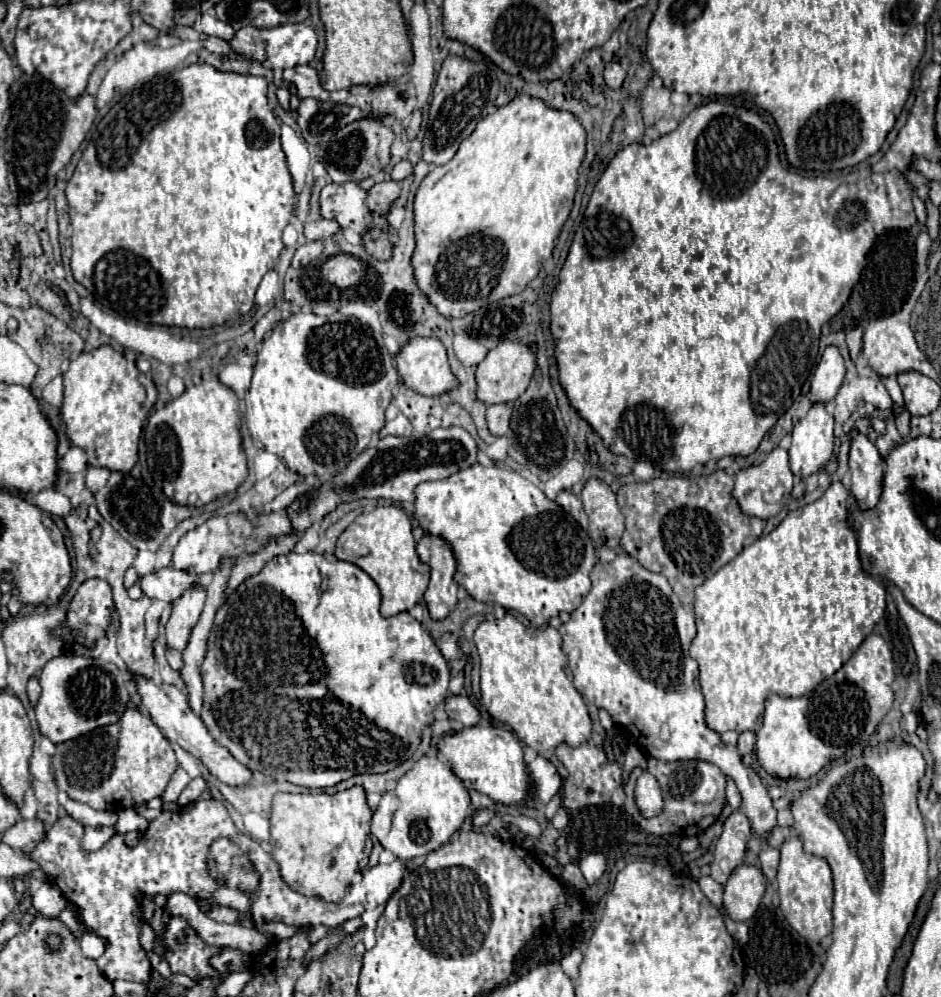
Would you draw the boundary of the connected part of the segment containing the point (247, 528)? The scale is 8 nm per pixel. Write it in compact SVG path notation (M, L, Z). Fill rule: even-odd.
M285 510L271 512L269 516L259 514L255 520L249 520L245 514L229 514L229 516L213 516L201 526L189 530L177 544L173 552L173 568L185 570L191 574L209 574L215 572L223 558L235 558L243 552L257 552L261 550L271 536L291 534L291 522Z

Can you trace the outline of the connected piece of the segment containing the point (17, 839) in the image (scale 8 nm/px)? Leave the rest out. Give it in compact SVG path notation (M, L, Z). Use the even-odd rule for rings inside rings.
M39 818L19 820L3 834L3 842L11 848L19 848L25 854L31 854L35 846L45 838L45 822Z

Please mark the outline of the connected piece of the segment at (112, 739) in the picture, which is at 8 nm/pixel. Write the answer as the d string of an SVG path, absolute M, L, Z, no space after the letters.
M127 708L119 722L95 728L79 738L67 740L57 744L57 754L51 760L51 766L55 770L55 780L59 790L67 792L69 798L89 804L95 810L111 810L119 812L123 808L135 808L139 804L149 802L155 796L161 796L177 770L175 752L169 744L169 740L163 736L163 732L151 722L149 716L143 716L137 708Z

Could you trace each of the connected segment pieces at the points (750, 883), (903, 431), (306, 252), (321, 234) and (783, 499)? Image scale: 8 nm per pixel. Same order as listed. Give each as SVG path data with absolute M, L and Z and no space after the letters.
M739 866L731 872L725 892L723 906L731 920L745 922L755 916L765 894L765 876L755 866Z
M901 410L901 414L899 414L897 420L895 420L897 430L899 430L899 434L901 434L905 440L909 438L909 420L911 420L911 414L909 414L907 410Z
M305 242L303 246L297 248L295 256L293 256L293 266L305 266L311 260L319 258L323 252L323 242Z
M315 220L315 222L305 222L305 238L307 240L325 240L331 238L339 230L337 222L331 220Z
M777 446L767 454L767 458L761 464L749 466L749 468L737 472L733 496L737 498L743 512L747 512L749 516L757 516L757 518L767 520L767 518L779 514L779 510L787 504L787 498L789 498L791 490L793 490L793 474L789 470L787 450Z

